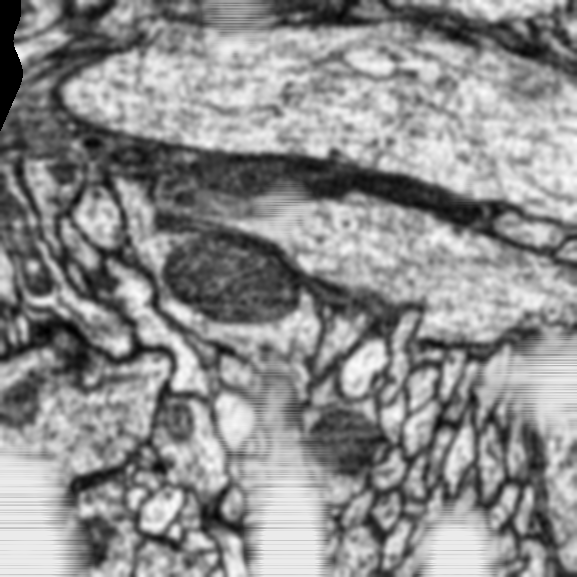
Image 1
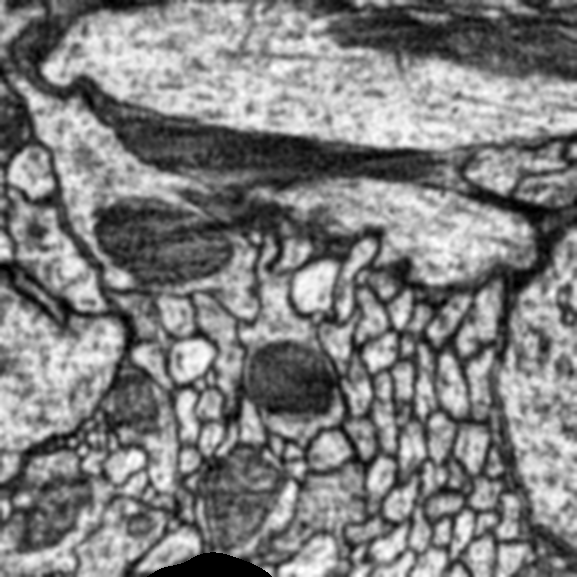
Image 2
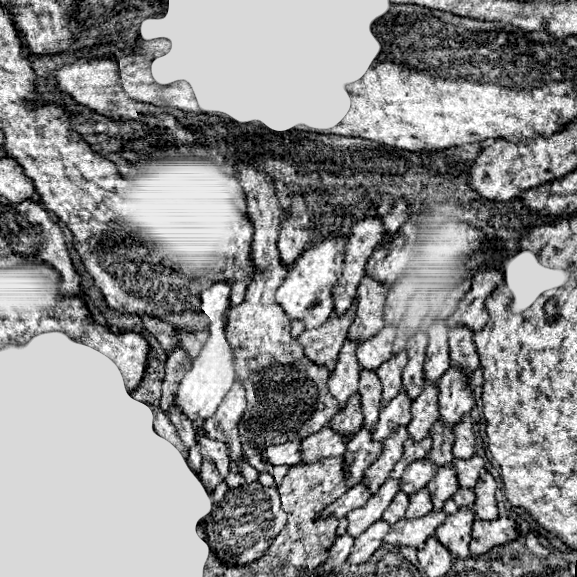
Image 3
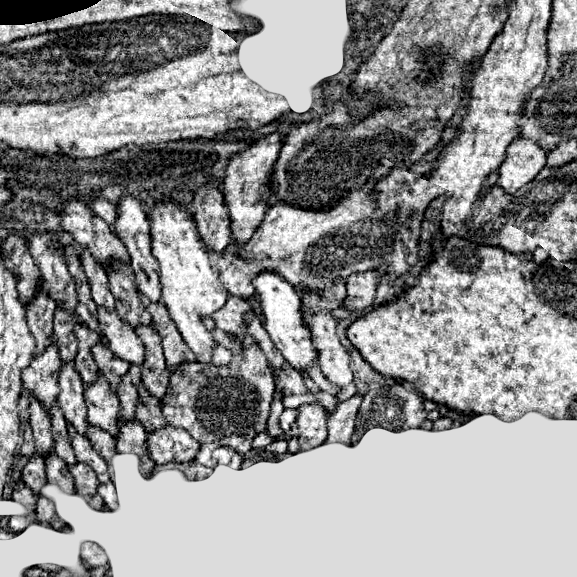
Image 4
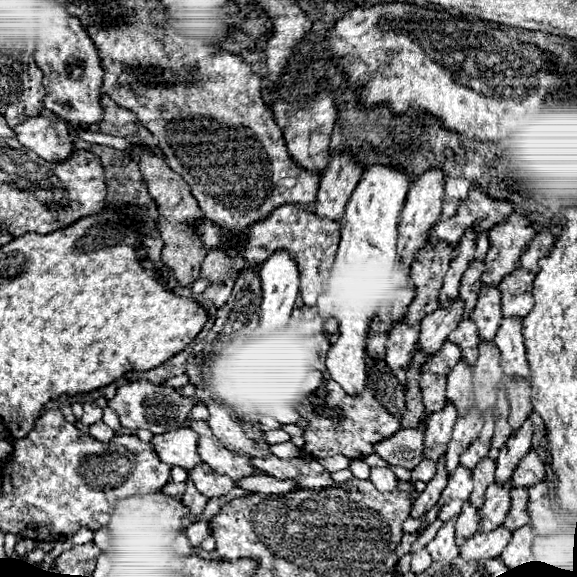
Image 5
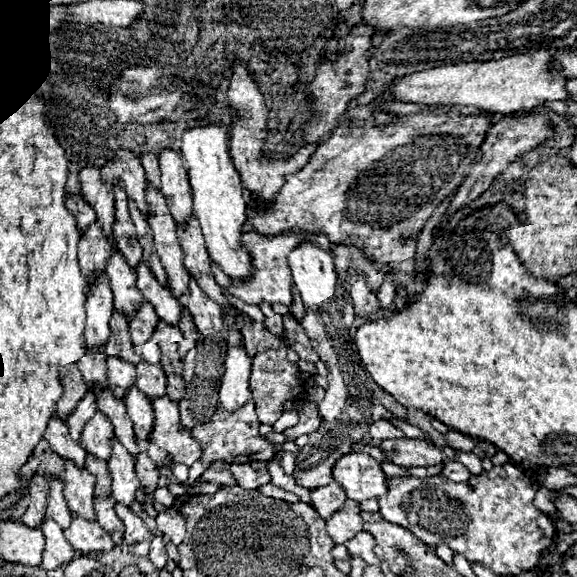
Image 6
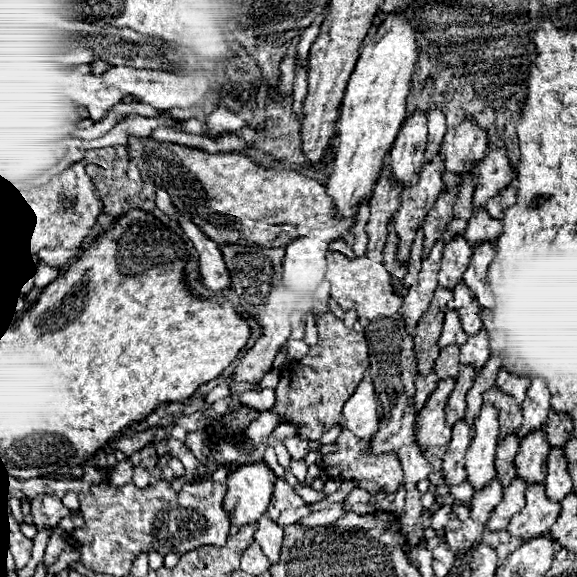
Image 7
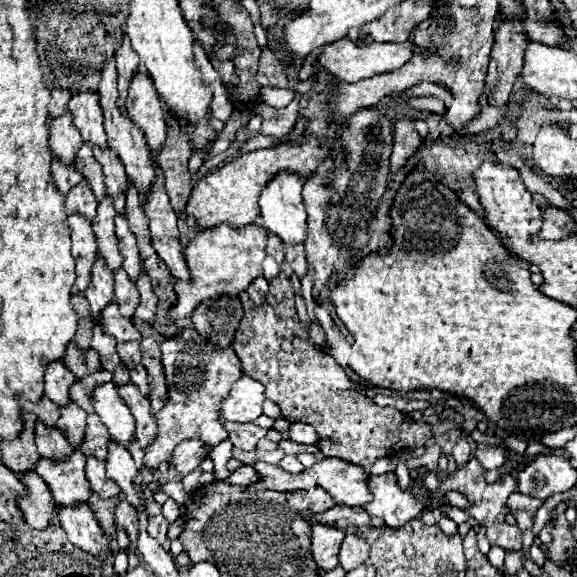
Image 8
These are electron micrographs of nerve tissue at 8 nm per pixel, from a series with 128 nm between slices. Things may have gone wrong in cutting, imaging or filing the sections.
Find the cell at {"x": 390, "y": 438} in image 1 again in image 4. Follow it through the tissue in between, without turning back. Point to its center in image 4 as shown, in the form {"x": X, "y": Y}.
{"x": 176, "y": 354}

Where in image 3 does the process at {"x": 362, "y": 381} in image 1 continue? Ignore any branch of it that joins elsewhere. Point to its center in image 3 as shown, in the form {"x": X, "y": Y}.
{"x": 307, "y": 294}

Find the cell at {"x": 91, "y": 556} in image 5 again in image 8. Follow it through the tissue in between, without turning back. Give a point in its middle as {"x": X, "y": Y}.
{"x": 413, "y": 555}

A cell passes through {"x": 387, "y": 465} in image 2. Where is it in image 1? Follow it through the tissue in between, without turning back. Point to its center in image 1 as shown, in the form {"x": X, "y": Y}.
{"x": 394, "y": 545}

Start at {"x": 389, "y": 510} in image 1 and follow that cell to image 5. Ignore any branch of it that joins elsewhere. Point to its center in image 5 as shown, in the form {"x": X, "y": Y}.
{"x": 417, "y": 413}

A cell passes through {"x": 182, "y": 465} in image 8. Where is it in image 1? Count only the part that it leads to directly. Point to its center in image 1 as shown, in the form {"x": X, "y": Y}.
{"x": 344, "y": 443}

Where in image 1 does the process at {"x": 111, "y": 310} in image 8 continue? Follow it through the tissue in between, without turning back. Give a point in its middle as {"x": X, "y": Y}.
{"x": 436, "y": 505}

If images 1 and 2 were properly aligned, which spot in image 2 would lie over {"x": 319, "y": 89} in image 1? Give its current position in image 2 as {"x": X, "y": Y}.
{"x": 263, "y": 62}

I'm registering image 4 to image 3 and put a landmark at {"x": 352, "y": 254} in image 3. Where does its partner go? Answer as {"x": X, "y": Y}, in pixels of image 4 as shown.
{"x": 155, "y": 266}

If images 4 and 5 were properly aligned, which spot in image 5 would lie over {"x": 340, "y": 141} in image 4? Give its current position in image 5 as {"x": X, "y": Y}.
{"x": 221, "y": 142}

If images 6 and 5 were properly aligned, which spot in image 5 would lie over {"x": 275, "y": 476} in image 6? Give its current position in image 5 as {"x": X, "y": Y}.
{"x": 300, "y": 467}

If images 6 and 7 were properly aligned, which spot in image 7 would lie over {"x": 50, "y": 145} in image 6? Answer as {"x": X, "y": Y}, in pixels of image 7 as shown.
{"x": 540, "y": 153}

